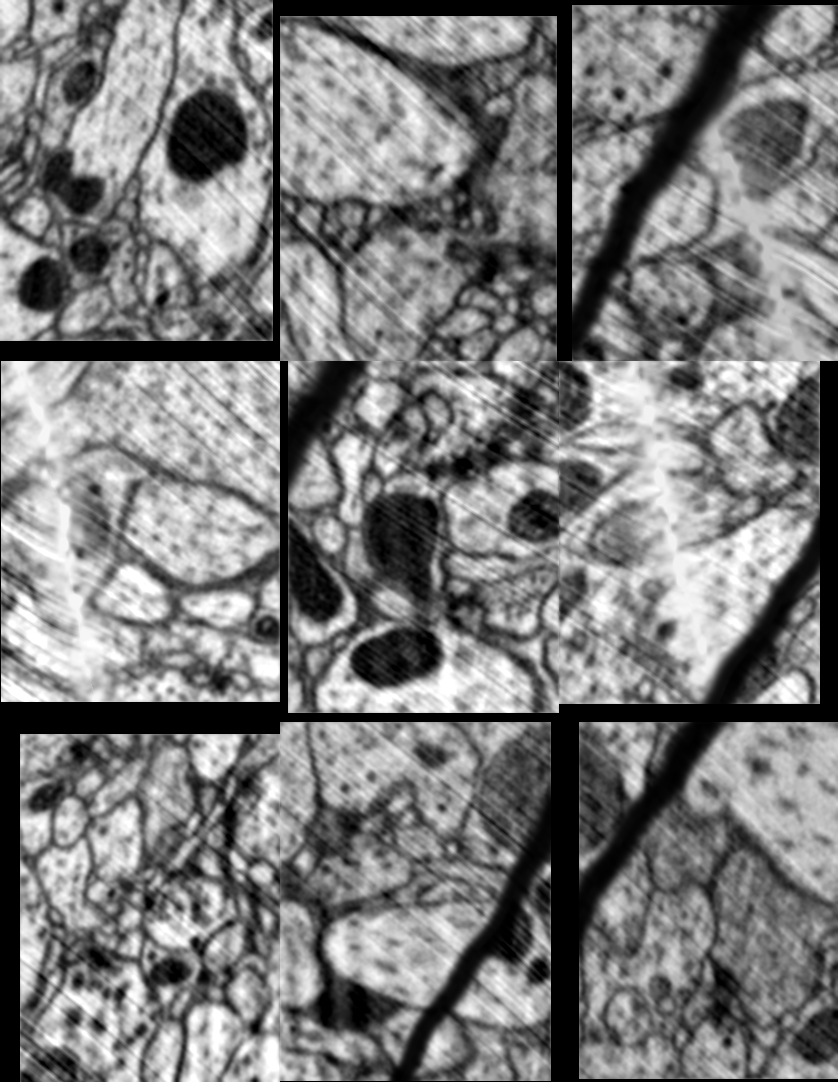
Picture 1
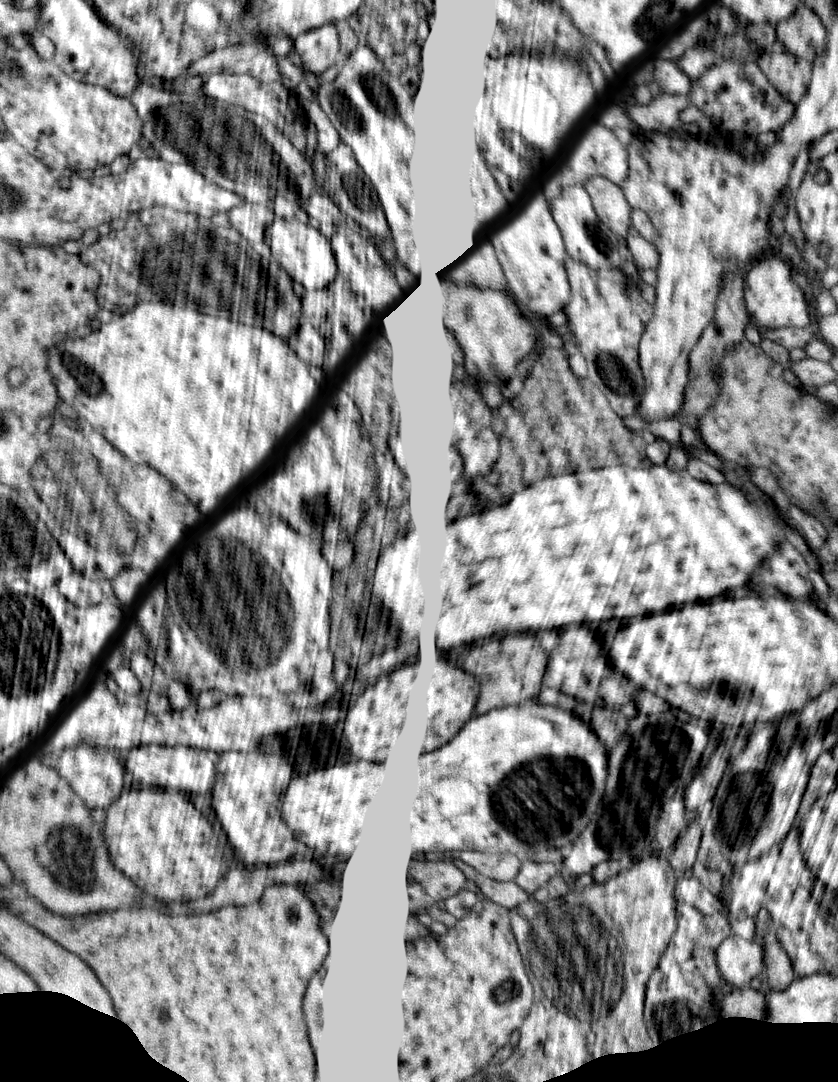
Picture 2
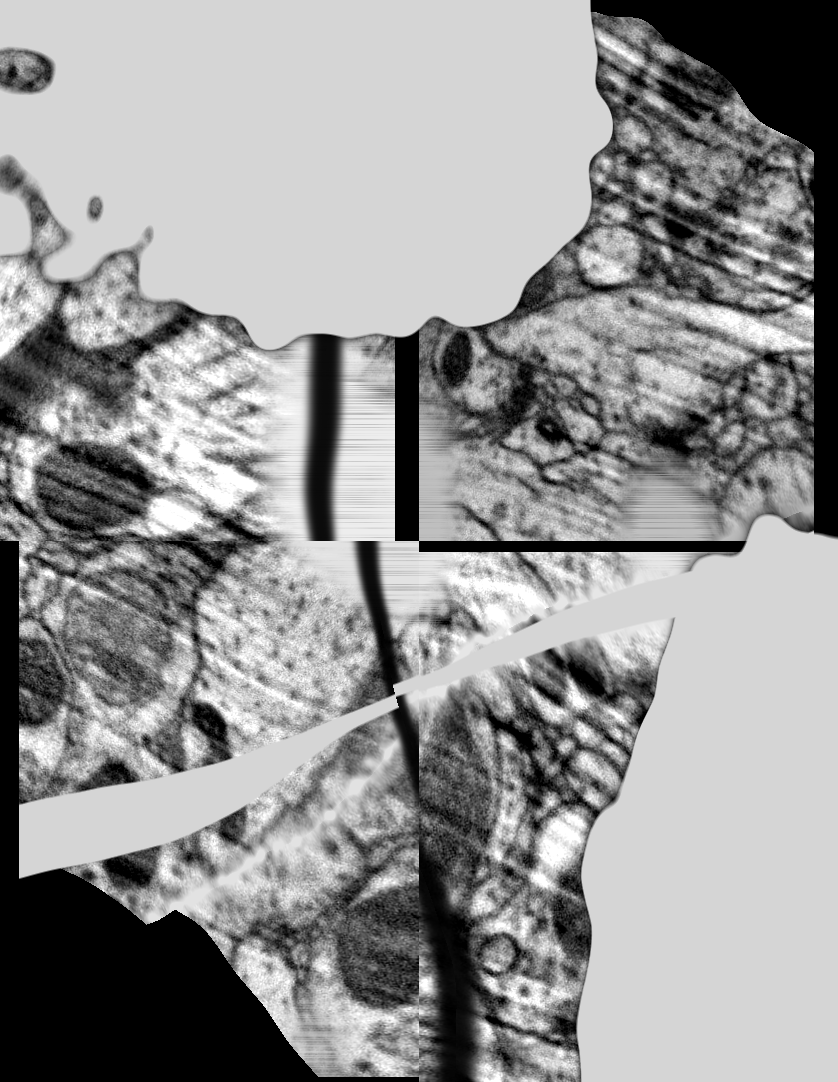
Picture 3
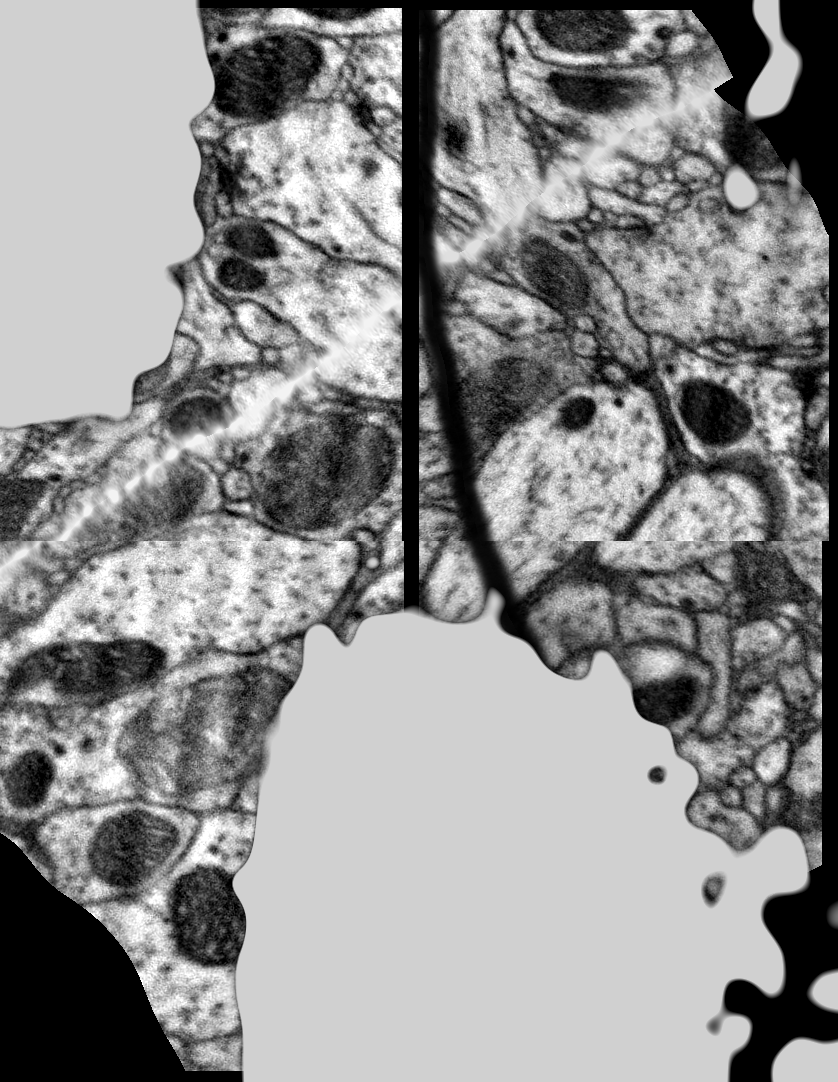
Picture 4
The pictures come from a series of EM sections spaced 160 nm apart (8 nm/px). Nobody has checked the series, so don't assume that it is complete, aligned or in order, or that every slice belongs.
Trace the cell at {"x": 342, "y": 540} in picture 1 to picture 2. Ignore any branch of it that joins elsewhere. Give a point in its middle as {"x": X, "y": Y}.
{"x": 671, "y": 821}

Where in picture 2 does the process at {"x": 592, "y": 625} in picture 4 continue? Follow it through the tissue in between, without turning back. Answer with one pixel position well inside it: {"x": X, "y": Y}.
{"x": 509, "y": 665}

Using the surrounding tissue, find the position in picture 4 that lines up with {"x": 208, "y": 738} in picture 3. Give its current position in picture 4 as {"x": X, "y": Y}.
{"x": 112, "y": 648}

